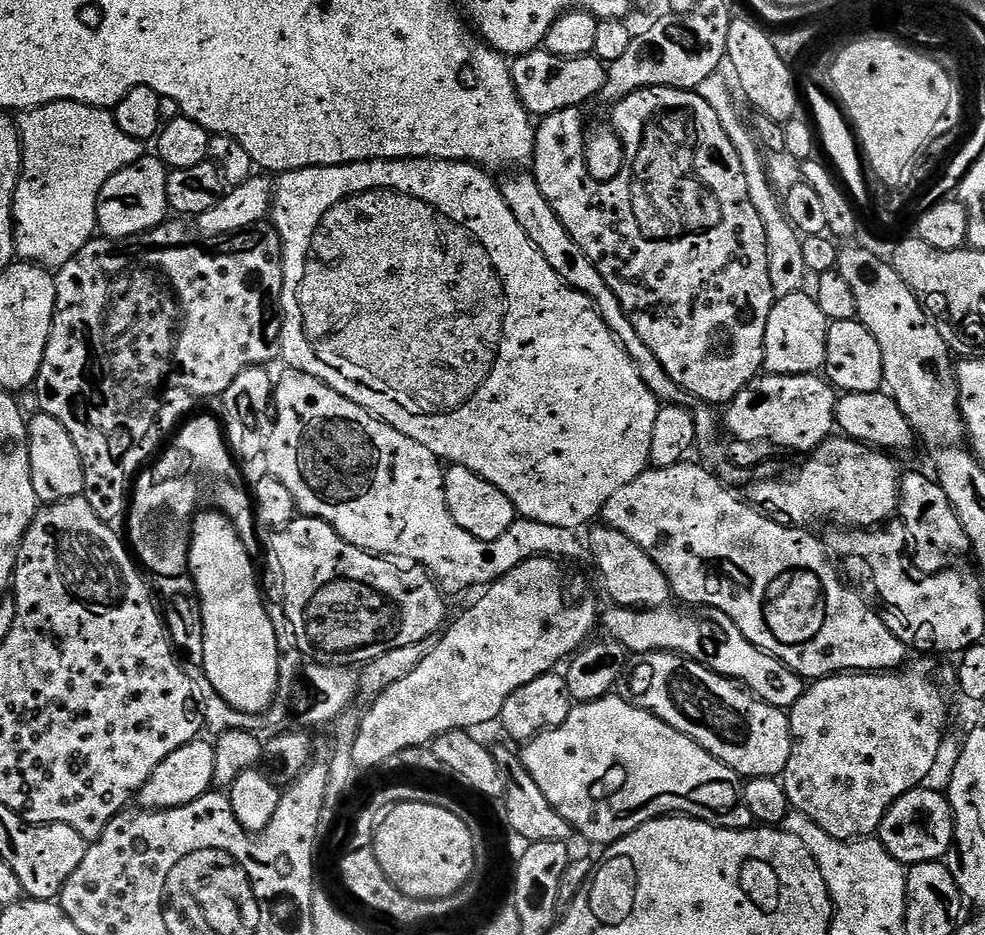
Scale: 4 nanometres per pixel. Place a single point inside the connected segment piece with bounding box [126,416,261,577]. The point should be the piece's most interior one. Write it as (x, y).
(197, 472)

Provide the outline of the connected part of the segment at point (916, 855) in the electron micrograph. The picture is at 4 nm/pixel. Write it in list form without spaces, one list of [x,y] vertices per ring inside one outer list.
[[[921,786],[902,794],[890,806],[886,818],[882,818],[878,839],[884,849],[905,866],[925,864],[931,860],[940,862],[953,851],[956,827],[952,821],[952,808],[943,791],[935,792],[929,786]]]

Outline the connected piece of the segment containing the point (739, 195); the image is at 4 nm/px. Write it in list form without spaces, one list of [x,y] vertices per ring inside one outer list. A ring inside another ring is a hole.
[[[643,88],[619,101],[610,117],[610,123],[620,135],[624,147],[624,165],[613,180],[596,180],[590,174],[584,157],[584,134],[586,119],[580,108],[558,110],[554,114],[543,117],[535,125],[536,141],[534,154],[530,161],[530,171],[538,182],[538,190],[542,190],[542,198],[550,202],[550,210],[558,214],[558,222],[566,226],[570,238],[578,242],[582,254],[594,262],[598,274],[606,278],[606,286],[614,290],[618,302],[622,302],[622,310],[630,318],[630,326],[638,330],[638,338],[650,346],[654,358],[662,362],[662,370],[674,378],[674,382],[689,397],[697,396],[700,402],[708,406],[727,405],[746,387],[751,380],[761,375],[764,367],[764,339],[766,338],[766,322],[770,318],[770,310],[777,298],[770,286],[770,266],[768,265],[768,247],[766,246],[766,230],[762,226],[762,218],[758,218],[758,210],[754,210],[754,202],[750,202],[750,190],[746,190],[746,178],[742,174],[742,162],[738,162],[738,153],[730,146],[730,138],[726,138],[726,130],[722,130],[722,122],[718,122],[714,110],[699,96],[695,90],[686,88]]]

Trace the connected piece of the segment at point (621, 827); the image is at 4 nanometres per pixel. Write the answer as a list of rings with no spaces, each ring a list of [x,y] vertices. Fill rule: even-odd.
[[[613,694],[603,696],[601,700],[595,700],[589,704],[576,704],[570,718],[566,718],[566,722],[562,722],[562,726],[551,728],[549,732],[535,736],[533,740],[527,741],[523,748],[522,759],[524,765],[530,774],[530,778],[534,778],[534,782],[538,782],[538,790],[542,790],[542,794],[546,794],[550,806],[554,806],[554,810],[558,810],[558,814],[562,814],[562,818],[566,818],[566,822],[572,827],[573,833],[580,835],[581,832],[592,844],[600,844],[599,846],[613,844],[615,840],[620,840],[626,834],[638,830],[638,826],[642,826],[646,822],[659,820],[662,816],[677,814],[694,816],[698,820],[705,820],[708,824],[716,824],[720,828],[753,827],[754,821],[744,801],[744,784],[740,775],[732,768],[726,767],[716,756],[711,756],[697,740],[691,740],[686,734],[674,730],[674,726],[662,722],[654,713],[642,710],[623,695]]]

